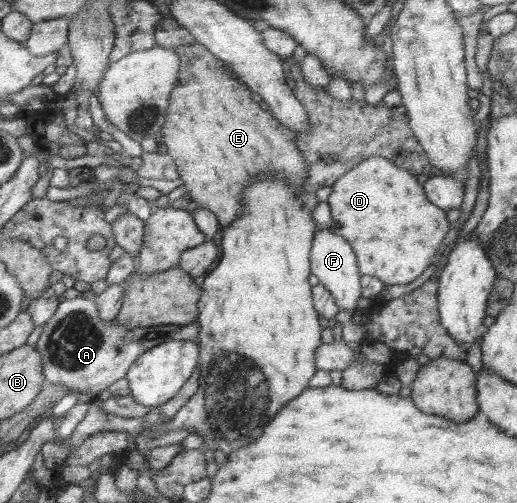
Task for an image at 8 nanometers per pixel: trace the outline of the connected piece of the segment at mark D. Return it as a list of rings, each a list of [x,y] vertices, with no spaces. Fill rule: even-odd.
[[[380,156],[367,157],[355,168],[332,187],[328,203],[334,220],[328,229],[350,242],[358,257],[362,275],[379,279],[384,286],[406,285],[428,267],[451,224],[444,218],[445,211],[424,197],[422,187],[410,175],[410,171]]]

